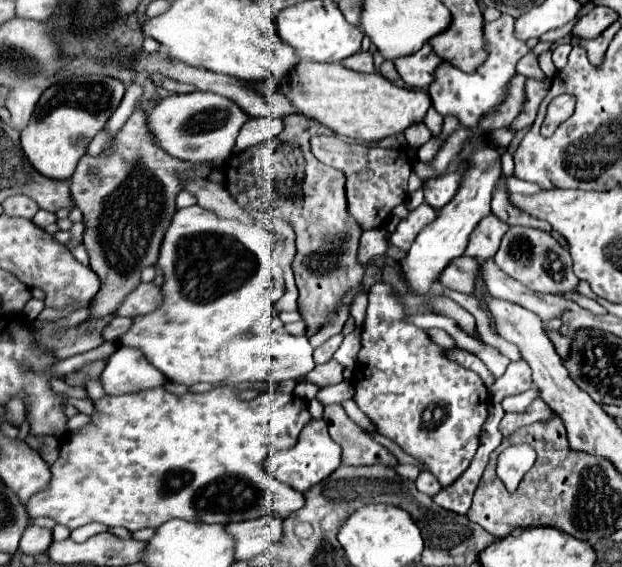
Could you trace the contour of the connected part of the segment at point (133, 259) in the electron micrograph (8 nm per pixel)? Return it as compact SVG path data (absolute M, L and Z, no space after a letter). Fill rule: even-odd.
M134 110L134 114L128 118L120 134L116 136L116 148L114 154L108 158L88 158L82 156L76 172L72 174L70 190L76 206L84 214L84 248L90 256L90 268L100 278L100 290L92 298L88 310L90 316L86 322L104 318L108 314L114 314L116 306L122 302L126 294L130 294L140 284L140 266L154 266L160 254L160 244L164 238L166 228L170 226L172 214L176 210L174 198L182 190L182 178L206 178L210 174L212 166L208 164L192 164L182 162L178 158L172 158L158 146L150 142L150 134L146 130L146 114L142 110Z

